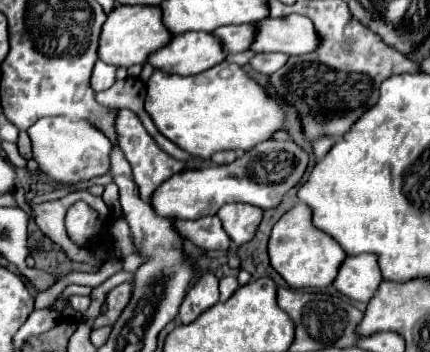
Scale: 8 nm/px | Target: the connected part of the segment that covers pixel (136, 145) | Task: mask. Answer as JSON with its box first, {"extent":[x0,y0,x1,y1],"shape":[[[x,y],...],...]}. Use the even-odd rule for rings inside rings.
{"extent":[114,109,184,203],"shape":[[[120,109],[120,111],[116,113],[114,129],[116,129],[116,141],[118,141],[120,149],[124,151],[124,155],[128,157],[130,165],[132,165],[136,185],[140,187],[140,197],[148,203],[152,191],[154,191],[162,181],[166,181],[168,177],[172,177],[174,173],[180,173],[180,171],[184,169],[184,163],[182,163],[182,161],[176,161],[176,159],[172,159],[170,155],[166,155],[164,151],[160,151],[158,145],[154,143],[154,139],[144,133],[144,127],[142,127],[140,119],[138,119],[132,111],[128,111],[128,109]]]}

